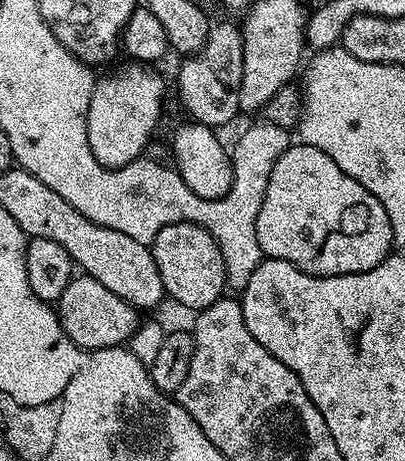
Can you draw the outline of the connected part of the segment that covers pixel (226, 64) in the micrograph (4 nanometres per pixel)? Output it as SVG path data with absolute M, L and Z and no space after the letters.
M214 23L200 51L184 57L180 62L177 92L181 95L182 106L189 111L190 121L221 130L224 124L231 123L239 116L239 90L243 82L243 38L236 23Z

